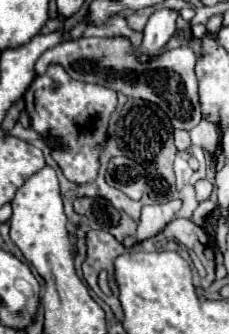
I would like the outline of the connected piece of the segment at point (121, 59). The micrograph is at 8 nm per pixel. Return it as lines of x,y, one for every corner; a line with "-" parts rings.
82,36
78,40
62,42
46,50
36,62
36,74
44,74
46,68
56,62
74,80
100,84
114,92
122,92
130,98
142,98
158,104
168,114
176,130
192,130
202,120
198,104
198,82
194,76
196,54
186,44
176,50
164,50
160,56
156,56
156,60
140,64
140,60
136,60
136,50
132,42
124,36
114,36
114,38

